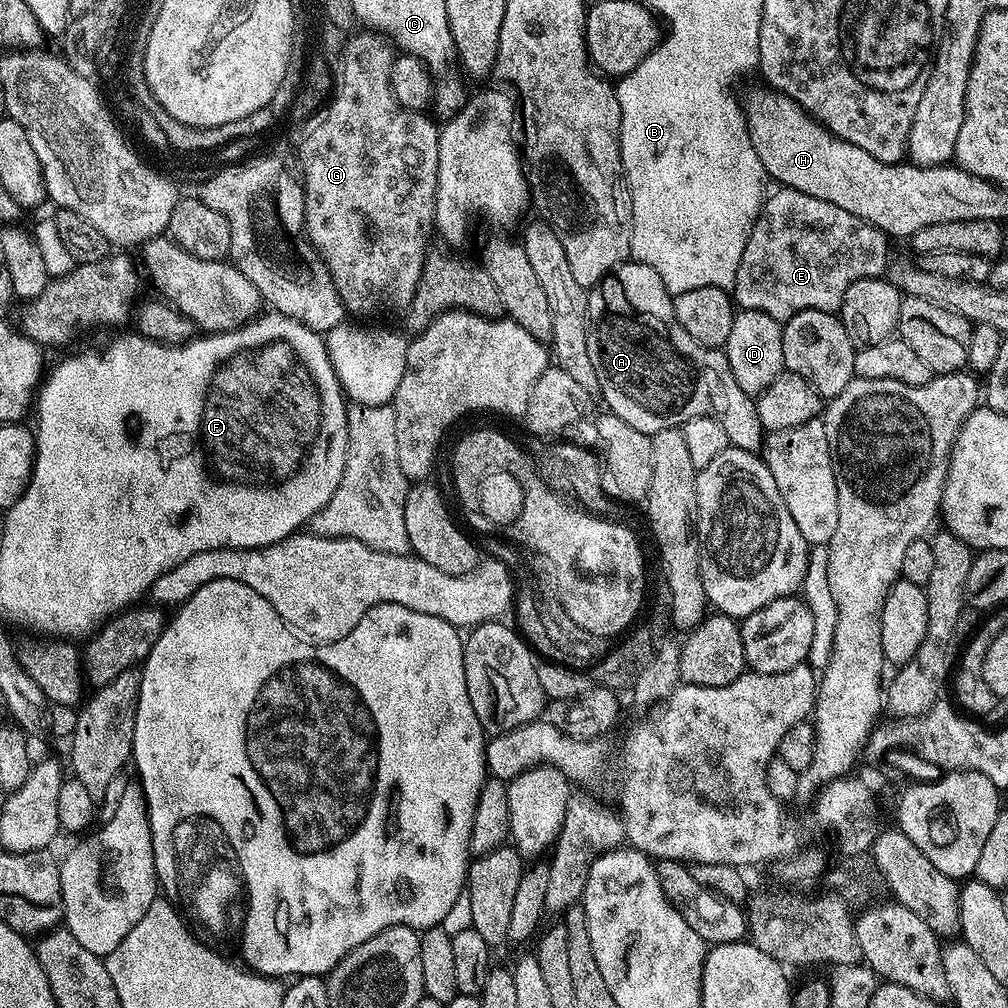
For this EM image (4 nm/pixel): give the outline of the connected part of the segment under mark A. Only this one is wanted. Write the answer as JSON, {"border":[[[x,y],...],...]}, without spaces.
{"border":[[[639,262],[619,264],[590,289],[587,297],[588,353],[594,366],[598,390],[612,407],[609,408],[611,415],[622,418],[622,422],[634,426],[634,430],[651,434],[667,428],[680,428],[690,418],[711,413],[722,430],[726,430],[726,438],[731,447],[747,452],[756,452],[759,444],[761,447],[766,430],[760,425],[753,397],[736,384],[728,365],[728,357],[723,351],[694,343],[686,330],[677,328],[660,317],[669,315],[670,293],[648,266]]]}

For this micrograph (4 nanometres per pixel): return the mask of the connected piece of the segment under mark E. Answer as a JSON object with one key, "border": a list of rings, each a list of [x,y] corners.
{"border":[[[781,187],[764,204],[760,217],[751,225],[748,241],[738,262],[734,300],[741,309],[761,312],[778,321],[786,321],[802,310],[822,310],[839,313],[842,298],[854,282],[876,278],[881,275],[884,255],[888,252],[889,241],[884,233],[867,224],[862,218],[810,194],[795,192],[793,188]]]}

